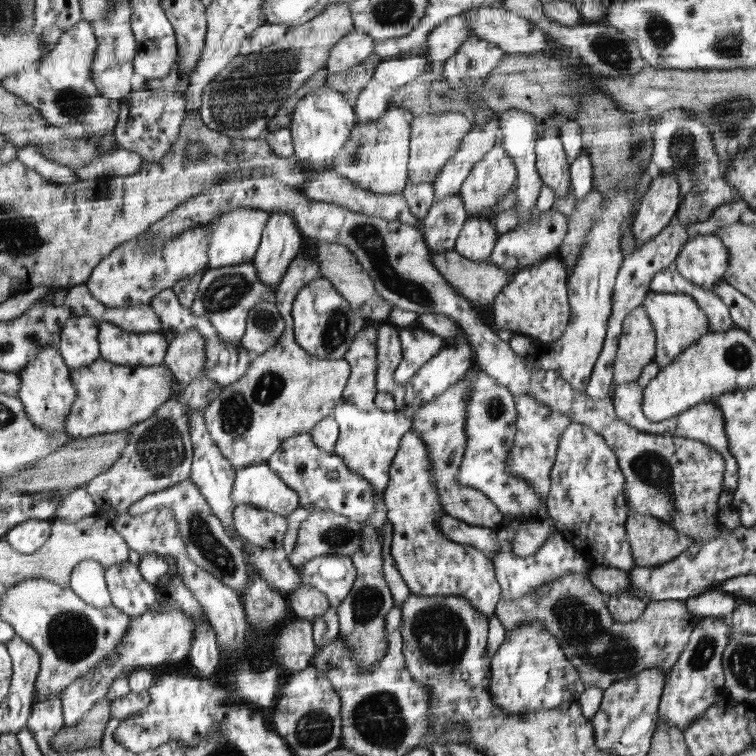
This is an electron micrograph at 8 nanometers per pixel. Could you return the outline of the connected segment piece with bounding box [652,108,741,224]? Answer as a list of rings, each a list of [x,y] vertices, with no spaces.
[[[674,108],[664,111],[659,118],[656,118],[653,132],[652,164],[658,166],[659,174],[663,172],[675,174],[681,190],[680,201],[682,202],[677,208],[673,221],[683,222],[683,224],[704,222],[719,206],[740,199],[740,192],[736,192],[736,188],[726,184],[712,133],[706,129],[706,125],[698,121],[698,117],[694,117],[691,110]]]

